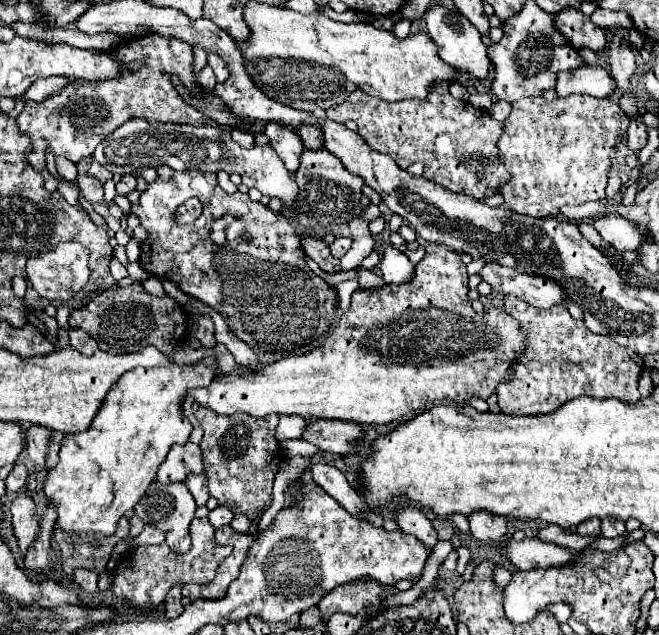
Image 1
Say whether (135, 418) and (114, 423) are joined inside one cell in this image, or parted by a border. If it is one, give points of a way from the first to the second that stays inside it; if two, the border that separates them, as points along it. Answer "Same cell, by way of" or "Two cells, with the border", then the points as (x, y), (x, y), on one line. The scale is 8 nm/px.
Same cell, by way of (125, 419)

